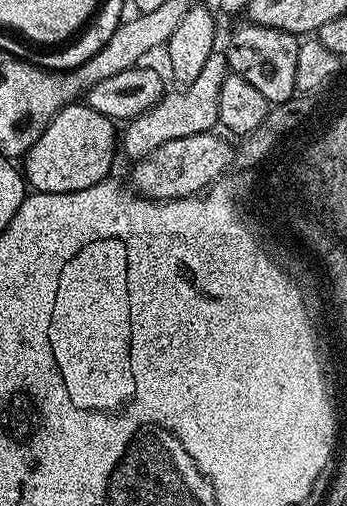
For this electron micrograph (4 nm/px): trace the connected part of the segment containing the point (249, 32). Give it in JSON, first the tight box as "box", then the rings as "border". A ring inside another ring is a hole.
{"box":[227,24,299,104],"border":[[[245,24],[229,38],[227,57],[232,73],[243,76],[247,84],[252,84],[270,104],[289,101],[297,94],[295,67],[299,65],[298,35],[288,34],[279,28]]]}

